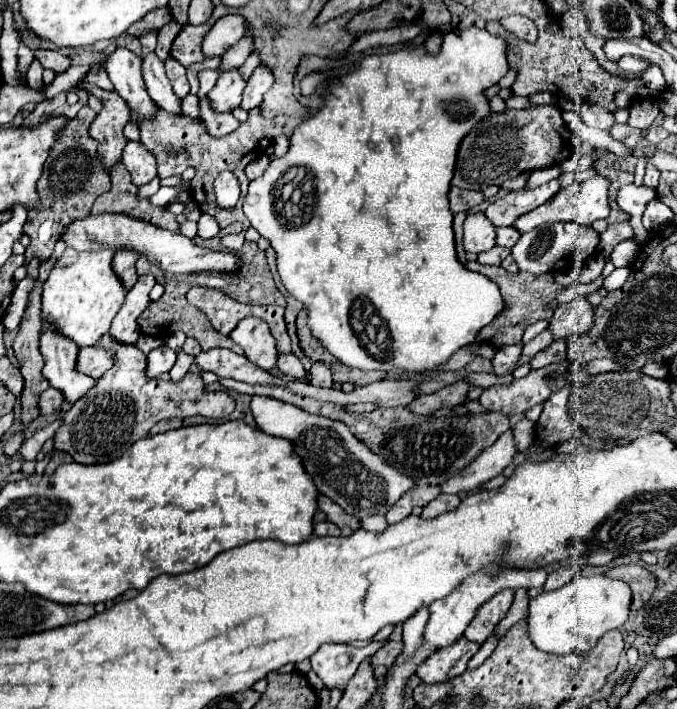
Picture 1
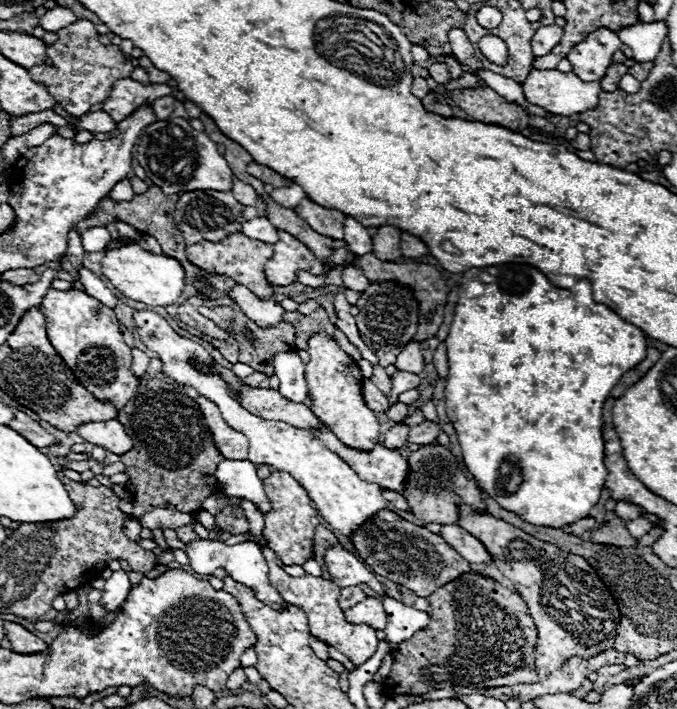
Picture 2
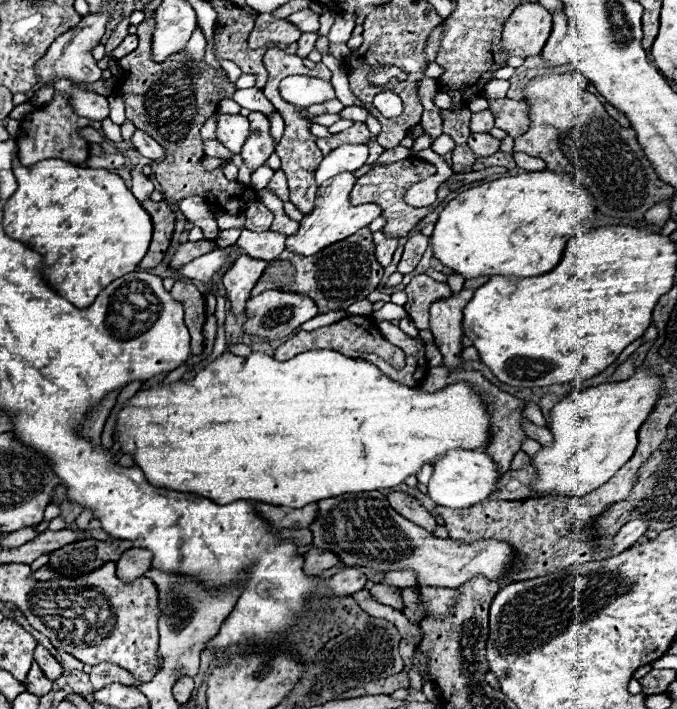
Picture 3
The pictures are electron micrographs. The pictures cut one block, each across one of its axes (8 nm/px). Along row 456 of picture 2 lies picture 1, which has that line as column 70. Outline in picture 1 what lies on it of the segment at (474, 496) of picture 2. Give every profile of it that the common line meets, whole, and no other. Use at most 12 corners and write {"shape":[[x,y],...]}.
{"shape":[[136,346],[72,404],[54,448],[78,464],[120,458],[160,420],[226,420],[234,400],[200,372],[146,378]]}

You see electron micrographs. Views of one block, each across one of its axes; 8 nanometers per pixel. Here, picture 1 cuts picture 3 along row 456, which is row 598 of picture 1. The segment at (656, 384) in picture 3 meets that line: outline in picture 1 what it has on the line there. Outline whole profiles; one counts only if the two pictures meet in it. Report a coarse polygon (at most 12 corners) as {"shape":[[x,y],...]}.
{"shape":[[576,576],[528,606],[548,654],[588,652],[630,612],[628,584]]}

